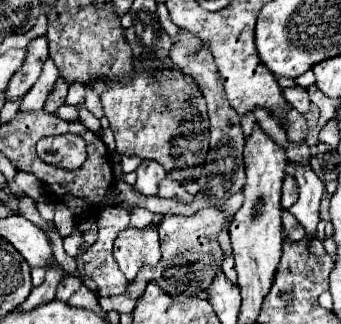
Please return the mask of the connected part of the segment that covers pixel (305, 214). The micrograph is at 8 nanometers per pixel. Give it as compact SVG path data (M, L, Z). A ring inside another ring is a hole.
M296 166L294 176L296 176L296 182L300 186L300 198L290 208L290 212L304 226L306 238L314 238L316 236L316 226L320 222L320 216L318 216L320 212L318 210L320 210L320 198L324 194L324 184L320 182L320 178L308 166L306 168Z

